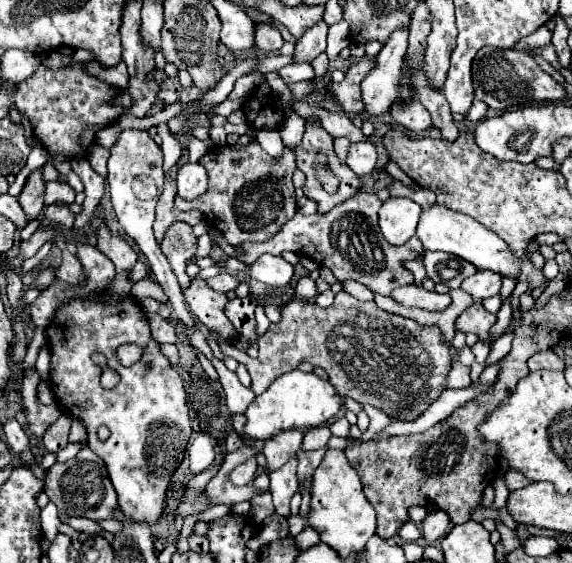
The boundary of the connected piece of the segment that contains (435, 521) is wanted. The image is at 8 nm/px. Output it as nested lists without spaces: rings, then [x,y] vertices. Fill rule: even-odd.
[[[438,510],[431,515],[427,515],[427,519],[421,523],[421,531],[423,531],[423,537],[427,543],[435,543],[449,527],[451,523],[451,517],[449,513]]]

